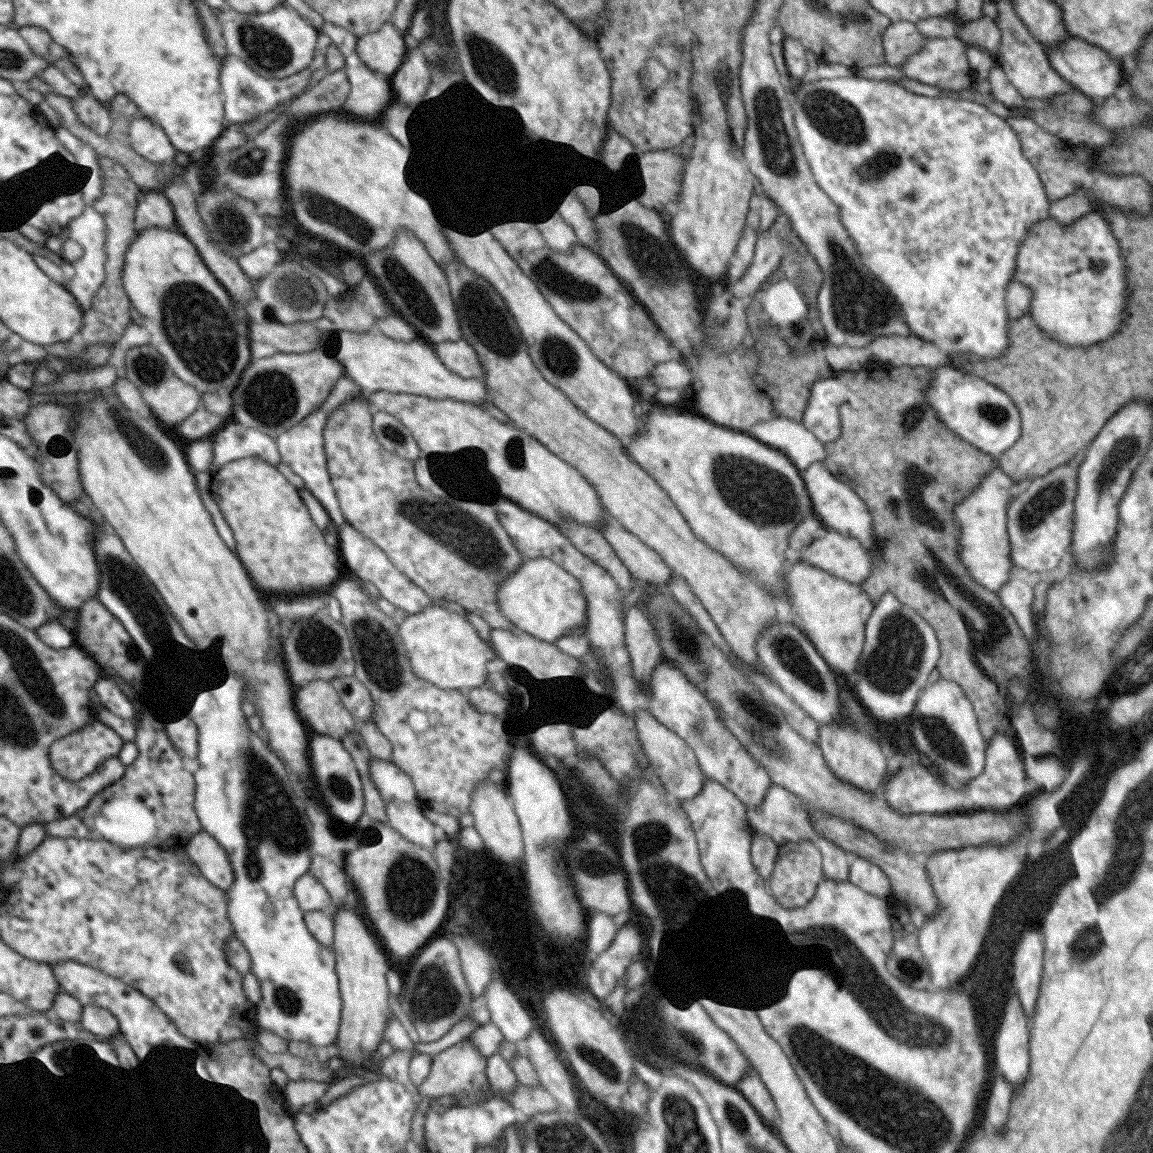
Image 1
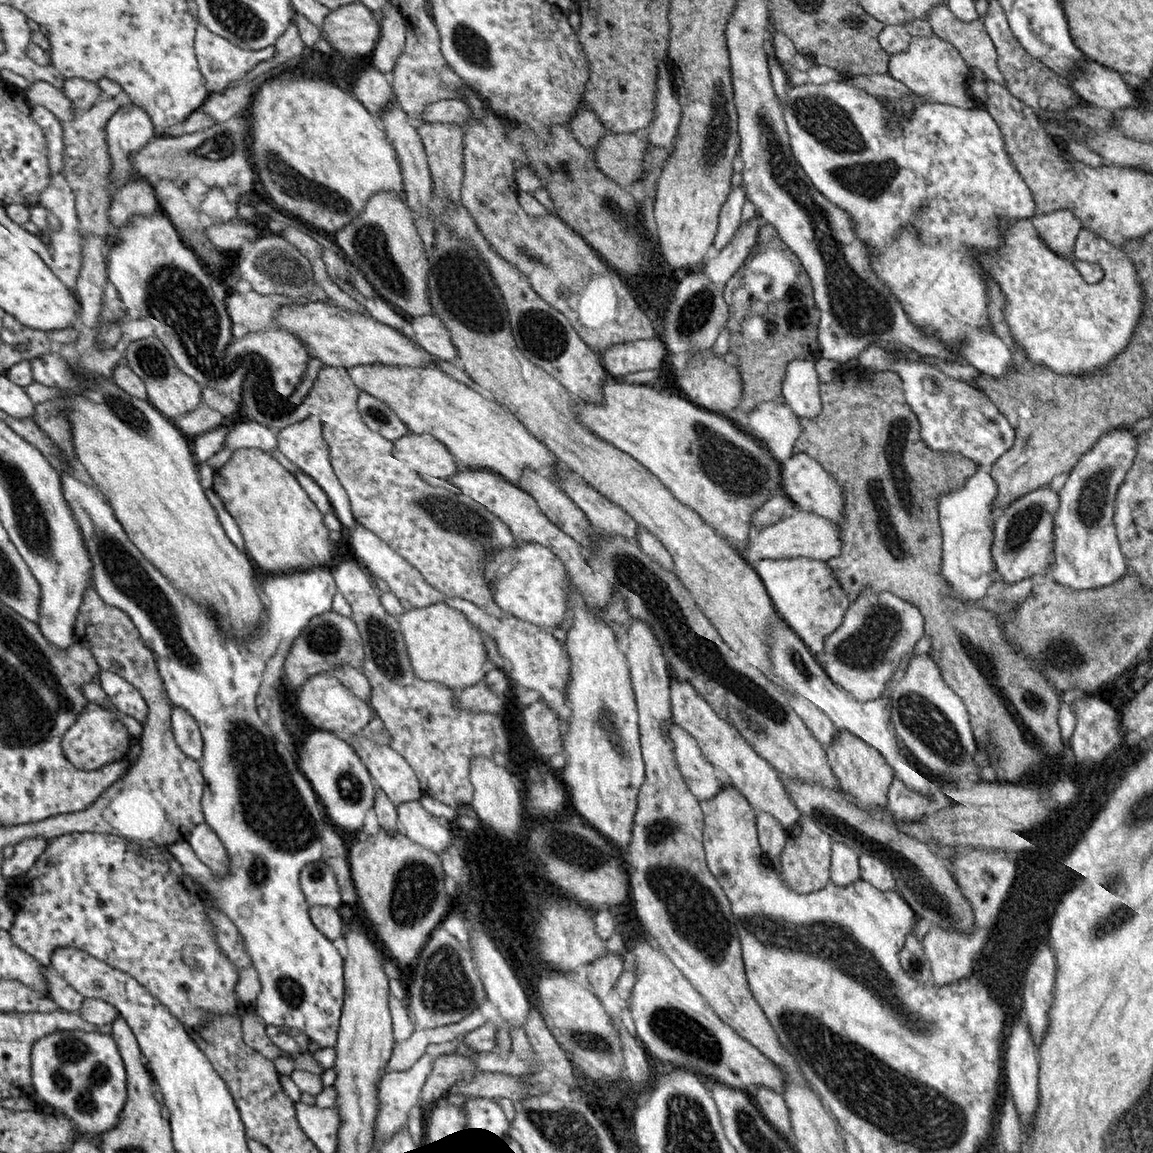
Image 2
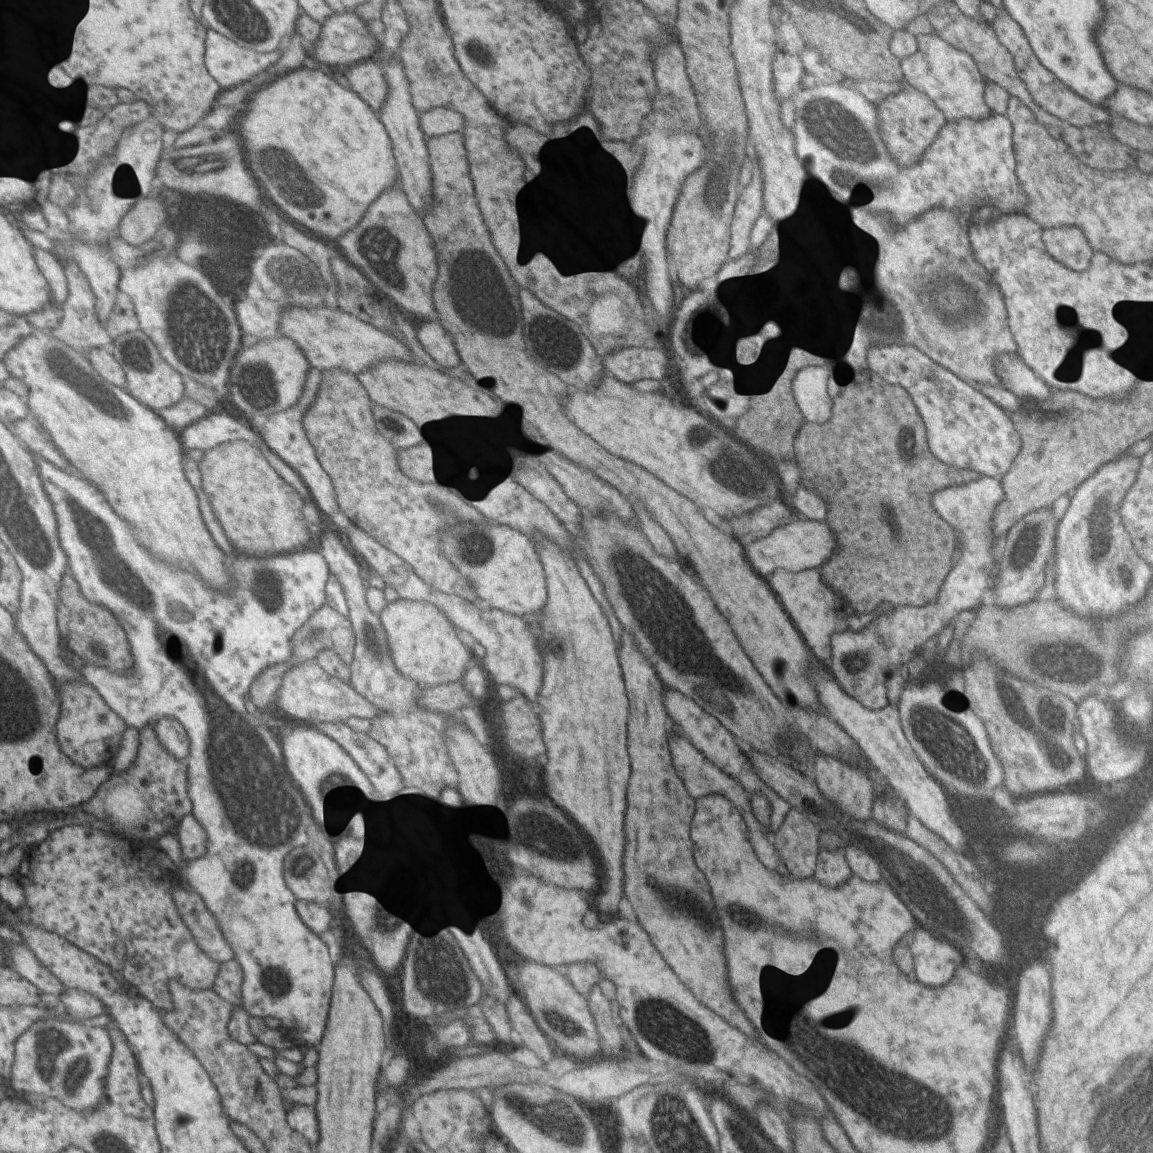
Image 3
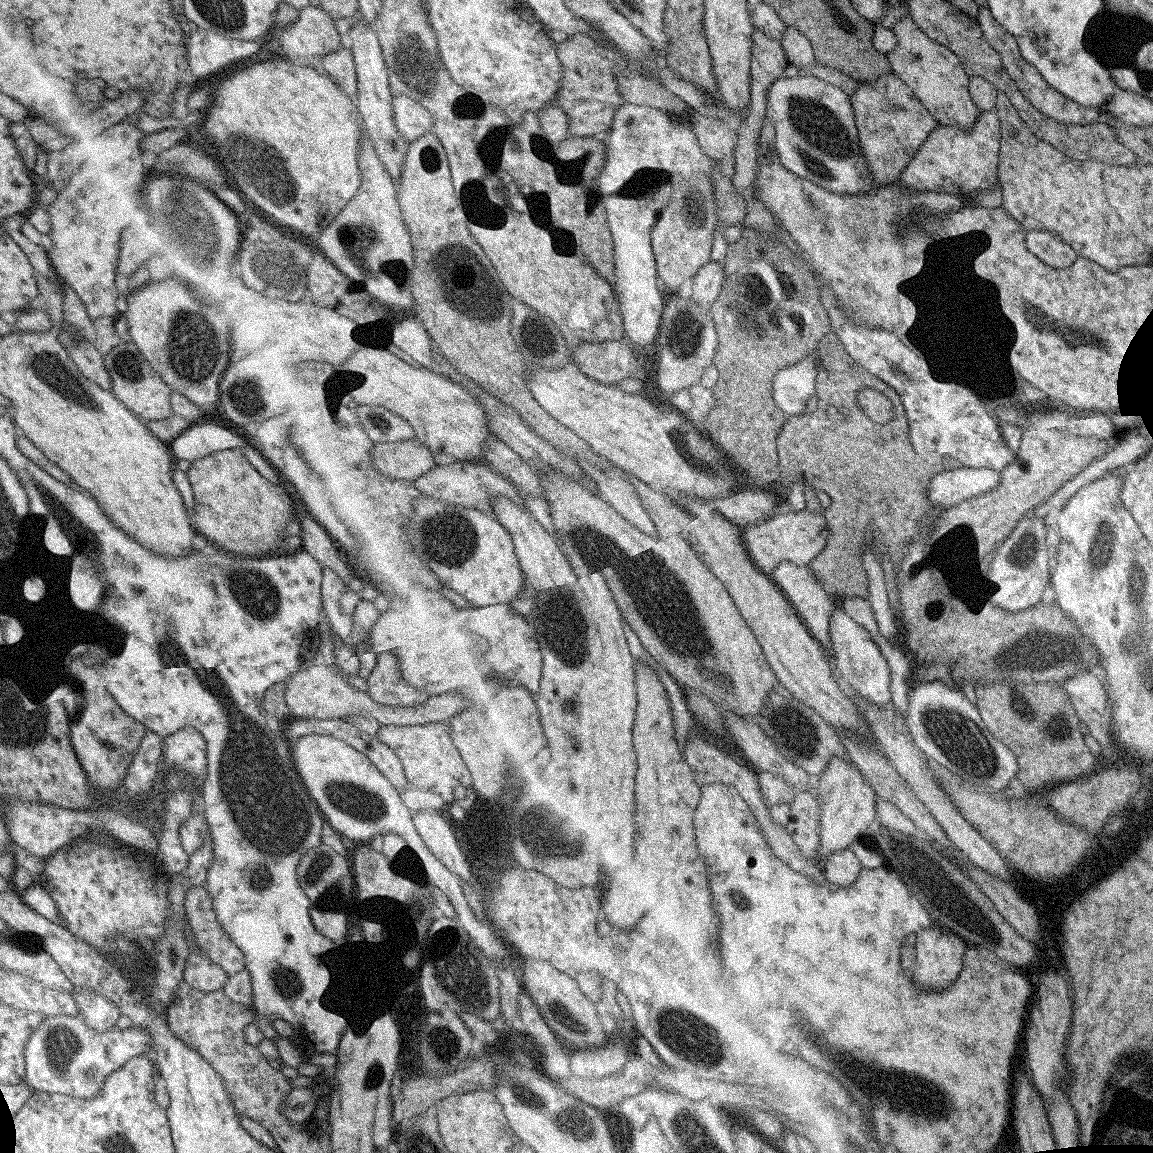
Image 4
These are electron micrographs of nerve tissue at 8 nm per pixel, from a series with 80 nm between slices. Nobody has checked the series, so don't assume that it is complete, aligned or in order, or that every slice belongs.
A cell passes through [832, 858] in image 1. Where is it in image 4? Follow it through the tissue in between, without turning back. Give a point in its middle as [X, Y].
[841, 867]

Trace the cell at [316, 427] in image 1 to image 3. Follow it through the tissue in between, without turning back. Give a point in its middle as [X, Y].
[285, 434]

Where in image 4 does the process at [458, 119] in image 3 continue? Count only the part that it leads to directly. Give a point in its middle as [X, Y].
[412, 120]

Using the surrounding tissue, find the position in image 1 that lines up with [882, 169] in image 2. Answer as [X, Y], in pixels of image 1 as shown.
[887, 161]

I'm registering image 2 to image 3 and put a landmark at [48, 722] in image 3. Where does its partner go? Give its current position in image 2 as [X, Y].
[60, 729]

